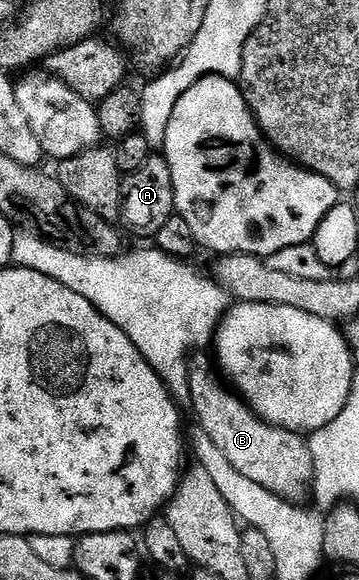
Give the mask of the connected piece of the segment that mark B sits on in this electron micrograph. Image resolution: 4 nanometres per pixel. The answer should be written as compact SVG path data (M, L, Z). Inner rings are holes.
M198 358L189 363L188 402L194 405L197 425L208 432L212 444L220 448L220 456L224 456L236 472L241 472L248 476L248 480L260 484L260 488L268 488L268 492L290 502L298 502L305 494L307 497L311 493L314 465L309 441L301 433L263 422L248 403L224 384L211 359L209 362L206 358Z

